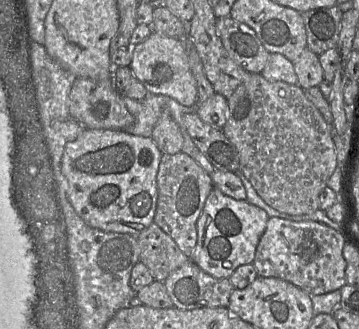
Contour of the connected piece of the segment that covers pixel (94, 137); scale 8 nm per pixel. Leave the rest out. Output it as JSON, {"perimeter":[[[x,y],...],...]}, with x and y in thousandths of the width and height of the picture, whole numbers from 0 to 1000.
{"perimeter":[[[231,395],[206,429],[184,438],[173,480],[189,599],[212,647],[248,687],[292,705],[390,708],[429,678],[437,529],[451,474],[421,416],[345,398]]]}

